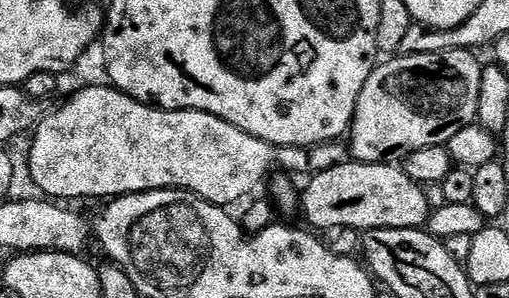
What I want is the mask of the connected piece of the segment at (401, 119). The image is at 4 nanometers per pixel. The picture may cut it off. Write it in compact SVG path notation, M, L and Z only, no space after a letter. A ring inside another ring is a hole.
M471 50L400 55L370 73L352 118L350 155L358 163L403 161L419 150L442 147L477 122L484 67Z

